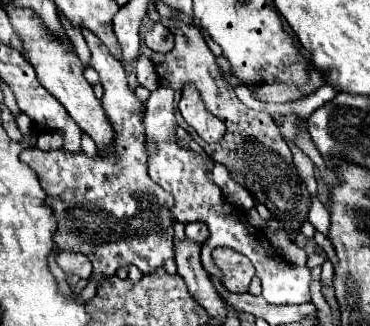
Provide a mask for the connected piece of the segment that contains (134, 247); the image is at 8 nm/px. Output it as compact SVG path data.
M82 30L90 50L92 50L92 68L100 74L100 84L104 88L104 96L102 96L102 106L108 114L108 120L112 122L114 130L116 130L116 146L110 150L110 156L96 156L94 160L88 158L84 152L80 154L68 154L66 150L52 150L52 152L42 152L38 148L26 148L20 154L20 160L24 164L28 164L42 188L46 190L46 204L52 208L54 216L56 216L56 246L60 250L68 250L68 252L82 252L90 258L94 270L92 276L88 280L88 286L82 290L82 300L88 302L94 294L96 294L96 286L114 276L116 270L120 266L128 266L128 264L136 264L140 268L140 272L152 272L158 266L164 264L166 258L174 256L174 230L168 226L168 222L172 222L172 214L168 214L168 208L164 206L164 202L172 202L172 198L168 198L168 194L164 194L164 190L160 190L160 186L156 186L156 182L152 182L152 178L148 176L148 164L146 164L146 148L144 148L144 102L140 102L134 94L134 90L128 86L126 80L126 72L122 62L118 62L116 58L112 58L108 54L108 50L104 50L104 44L88 30Z

